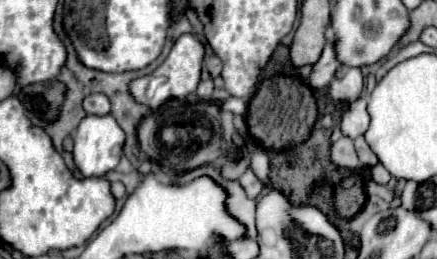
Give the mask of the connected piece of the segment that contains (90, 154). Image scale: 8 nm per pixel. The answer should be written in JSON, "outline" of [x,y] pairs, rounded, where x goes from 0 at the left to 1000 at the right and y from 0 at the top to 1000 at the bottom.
{"outline":[[[254,440],[195,448],[172,510],[167,618],[195,687],[263,656],[281,595],[286,510]]]}

